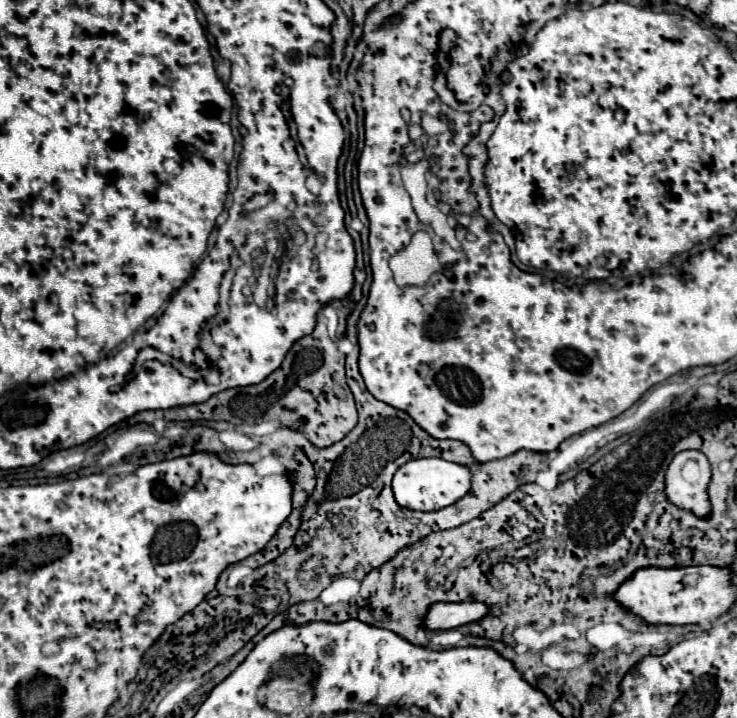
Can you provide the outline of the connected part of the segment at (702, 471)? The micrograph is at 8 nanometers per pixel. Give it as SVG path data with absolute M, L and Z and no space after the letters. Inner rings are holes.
M701 450L679 452L665 474L665 496L671 504L687 510L699 518L711 512L707 486L711 480L711 466Z

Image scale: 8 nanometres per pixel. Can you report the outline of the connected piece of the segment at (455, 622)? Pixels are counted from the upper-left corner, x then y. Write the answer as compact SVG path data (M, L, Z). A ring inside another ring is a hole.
M437 602L429 606L421 626L425 630L449 630L475 622L485 614L487 614L487 606L479 602L457 602L457 604Z

